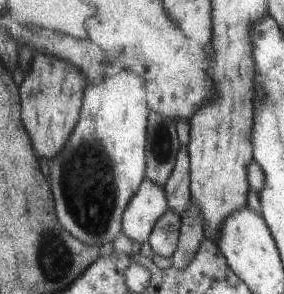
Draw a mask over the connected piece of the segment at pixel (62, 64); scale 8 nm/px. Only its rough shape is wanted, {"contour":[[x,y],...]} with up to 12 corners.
{"contour":[[45,52],[20,88],[39,158],[67,146],[89,82]]}

